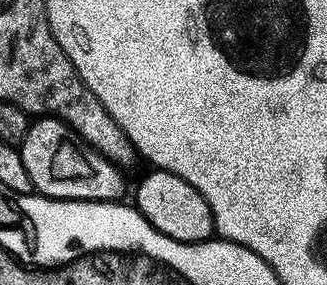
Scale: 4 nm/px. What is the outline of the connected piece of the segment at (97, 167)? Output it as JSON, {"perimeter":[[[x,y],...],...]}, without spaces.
{"perimeter":[[[42,118],[31,127],[26,140],[20,145],[24,158],[24,166],[28,166],[28,174],[32,178],[35,189],[50,200],[79,200],[80,202],[96,202],[112,204],[123,199],[126,192],[126,180],[123,169],[108,158],[101,156],[96,149],[84,141],[67,124],[53,118]]]}

